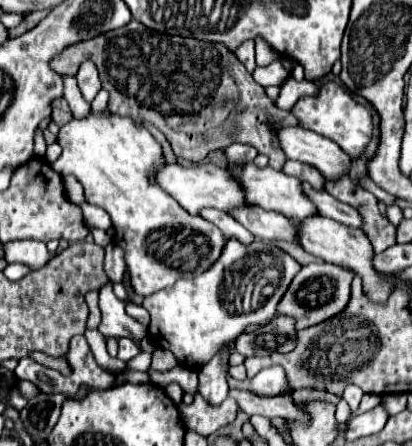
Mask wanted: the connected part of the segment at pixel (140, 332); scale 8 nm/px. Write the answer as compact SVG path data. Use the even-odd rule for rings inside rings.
M110 282L100 290L100 310L102 310L102 322L98 330L106 339L130 337L139 344L146 336L146 326L142 326L140 322L136 322L126 314L124 302L114 296Z

